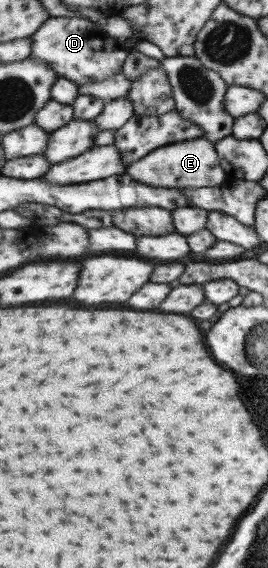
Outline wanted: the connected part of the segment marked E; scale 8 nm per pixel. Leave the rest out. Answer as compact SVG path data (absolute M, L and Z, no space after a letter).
M205 139L161 147L159 151L153 151L141 161L133 163L127 173L141 183L151 183L153 187L215 187L227 179L227 173L219 163L215 145Z

